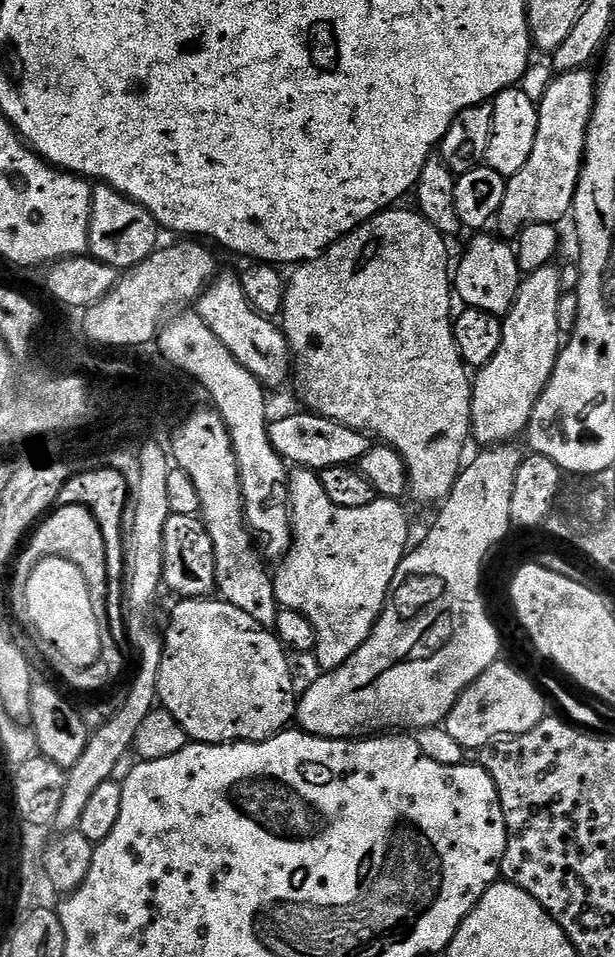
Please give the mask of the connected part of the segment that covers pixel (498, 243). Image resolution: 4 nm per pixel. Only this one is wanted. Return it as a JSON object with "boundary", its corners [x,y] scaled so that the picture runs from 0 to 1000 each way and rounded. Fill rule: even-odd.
{"boundary":[[[774,245],[761,255],[748,277],[738,280],[738,297],[745,309],[759,321],[790,324],[797,328],[818,331],[833,322],[846,302],[849,285],[839,273],[839,261],[831,254],[811,251],[807,247]]]}

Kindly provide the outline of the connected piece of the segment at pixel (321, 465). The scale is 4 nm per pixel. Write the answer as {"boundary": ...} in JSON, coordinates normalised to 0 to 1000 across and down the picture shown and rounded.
{"boundary":[[[525,433],[499,434],[462,435],[457,439],[444,438],[437,442],[439,462],[470,486],[489,485],[486,488],[494,491],[525,491],[551,485],[572,487],[597,474],[602,460],[593,452],[551,443],[546,439],[532,439]]]}

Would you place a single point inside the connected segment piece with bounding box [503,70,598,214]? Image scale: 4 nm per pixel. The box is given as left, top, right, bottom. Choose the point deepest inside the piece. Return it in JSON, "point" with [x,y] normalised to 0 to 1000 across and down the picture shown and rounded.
{"point":[891,190]}

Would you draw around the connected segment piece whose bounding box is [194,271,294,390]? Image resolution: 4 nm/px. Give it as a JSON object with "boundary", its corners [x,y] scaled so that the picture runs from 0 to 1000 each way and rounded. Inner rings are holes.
{"boundary":[[[359,283],[333,301],[324,313],[317,315],[315,326],[328,332],[328,336],[335,336],[335,341],[341,341],[341,345],[348,345],[361,362],[367,362],[367,366],[380,370],[389,380],[400,382],[407,391],[421,395],[431,406],[455,405],[467,399],[473,389],[476,392],[476,381],[475,385],[468,381],[472,365],[460,343],[410,321],[403,308],[397,306],[395,292],[389,287]]]}

